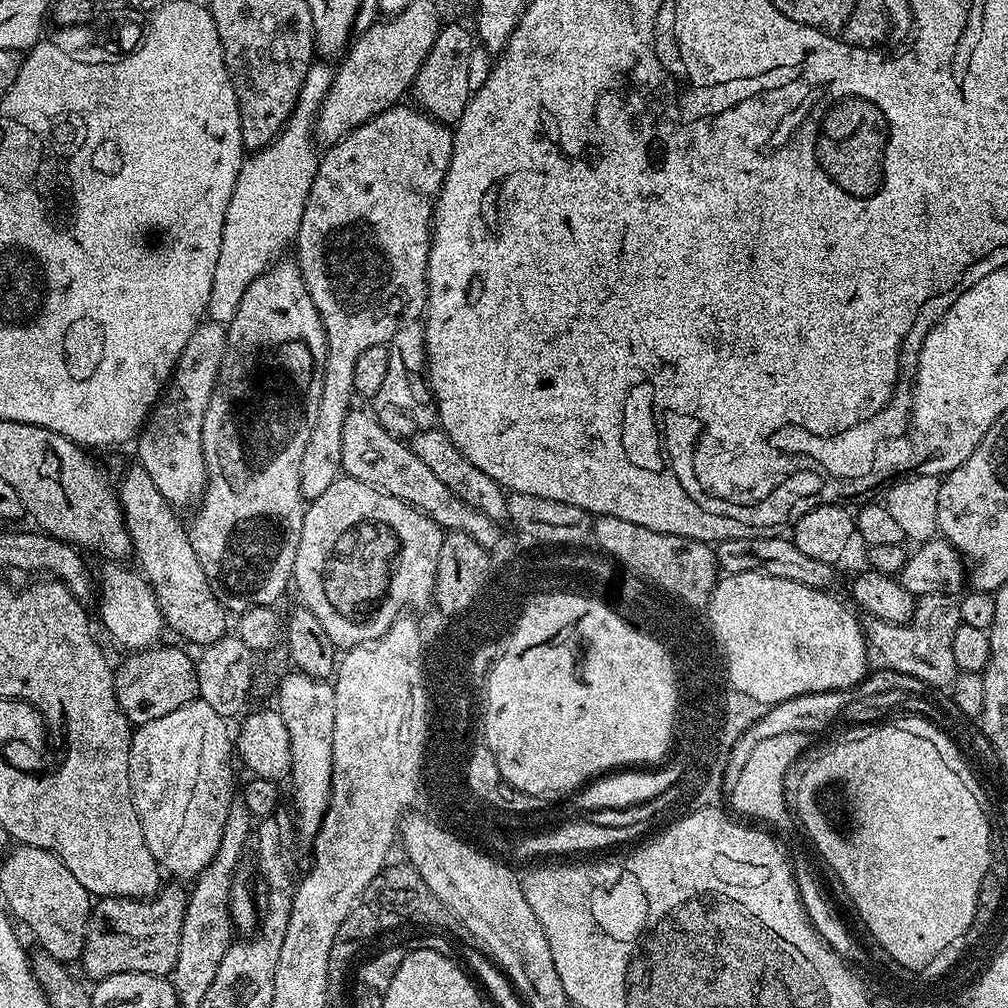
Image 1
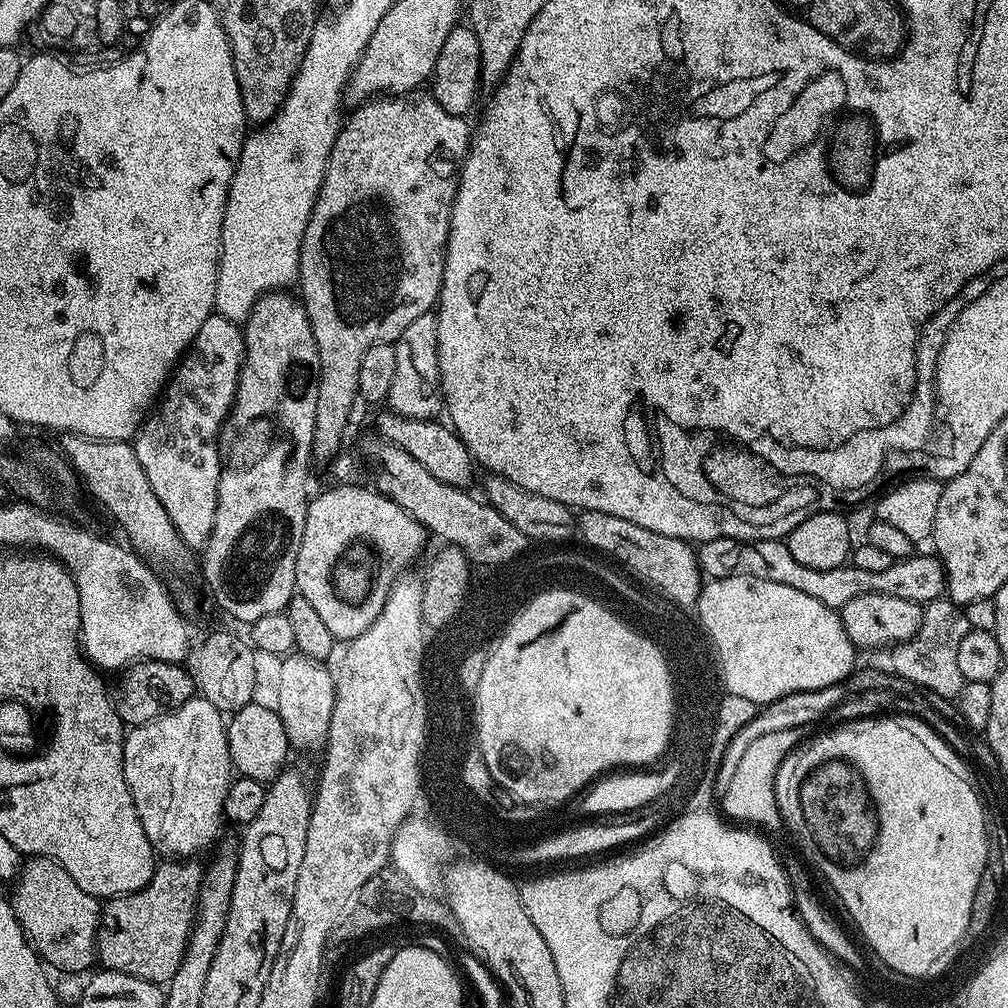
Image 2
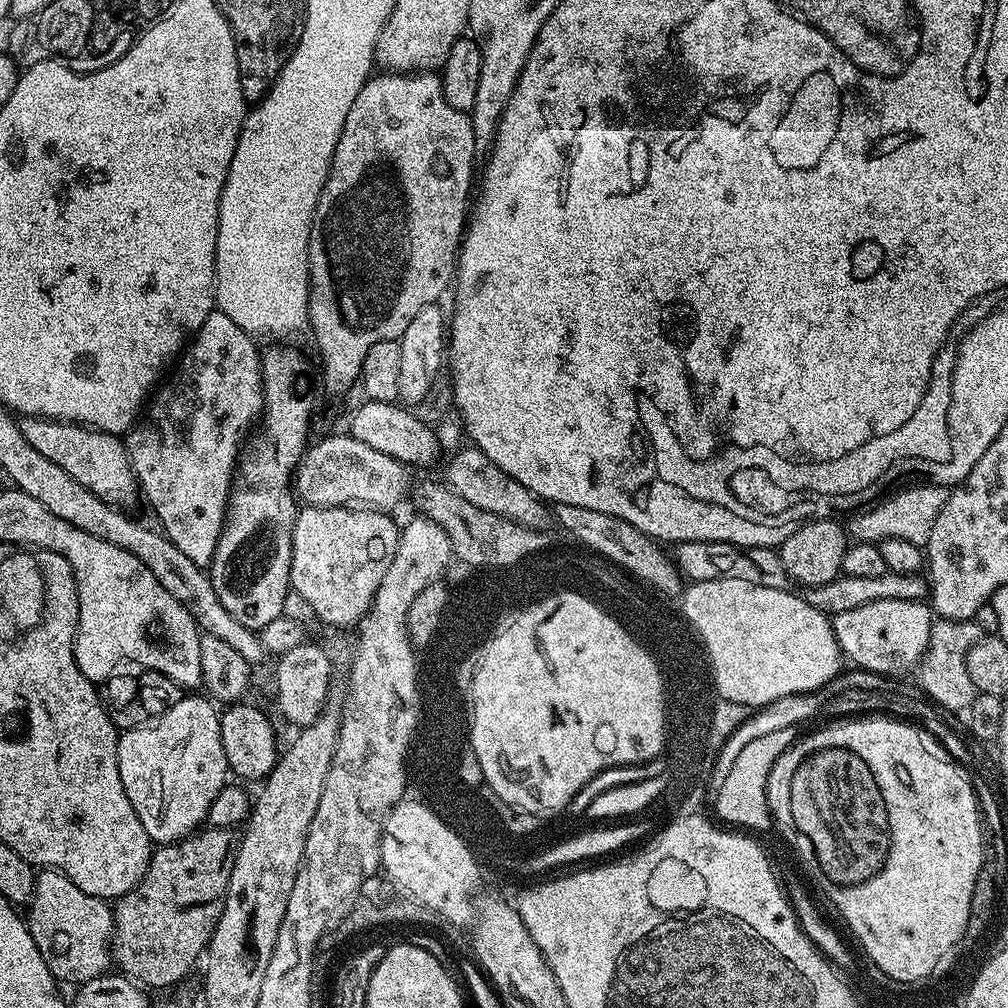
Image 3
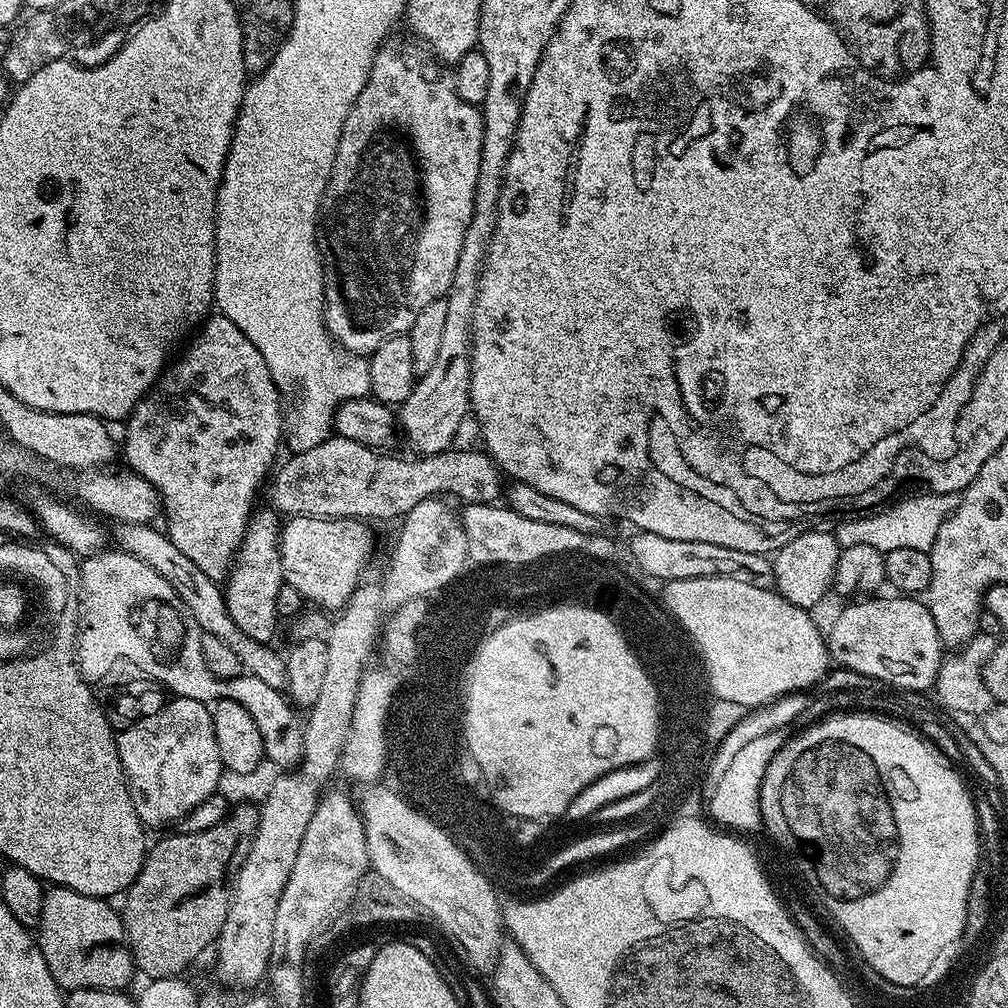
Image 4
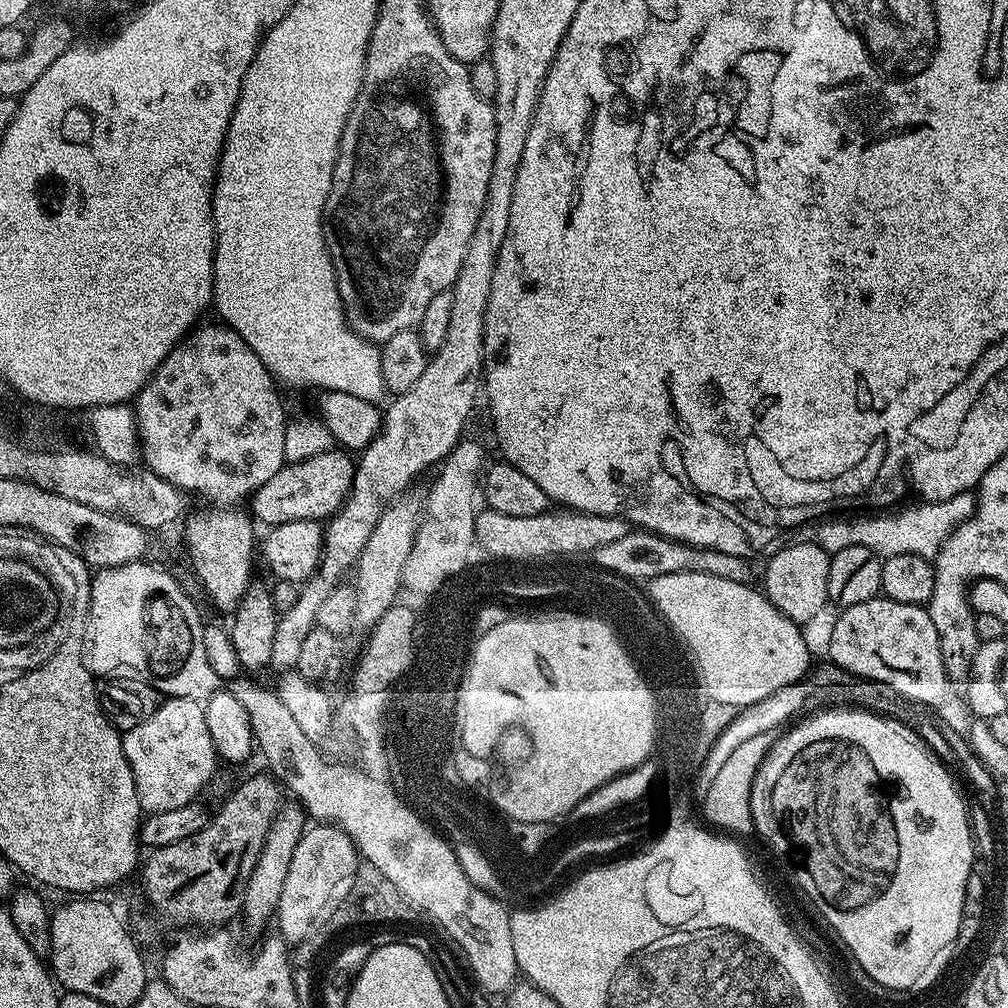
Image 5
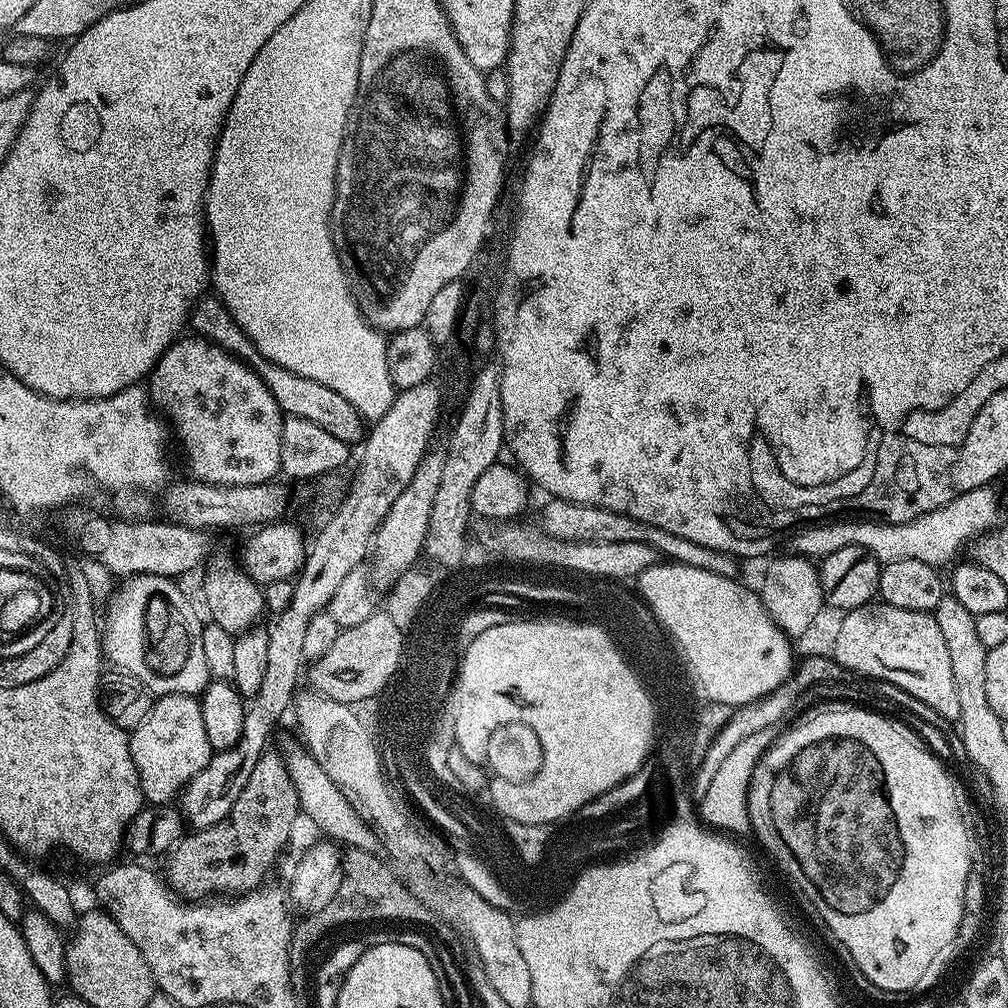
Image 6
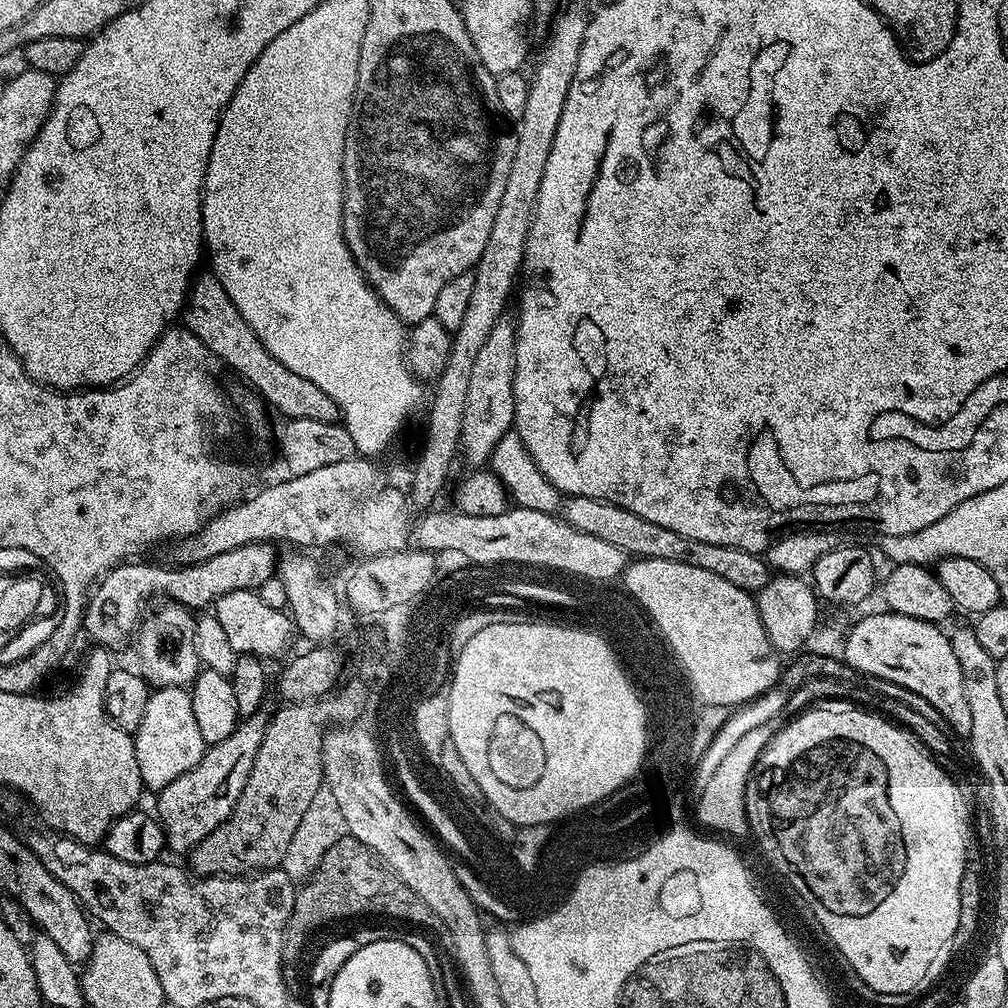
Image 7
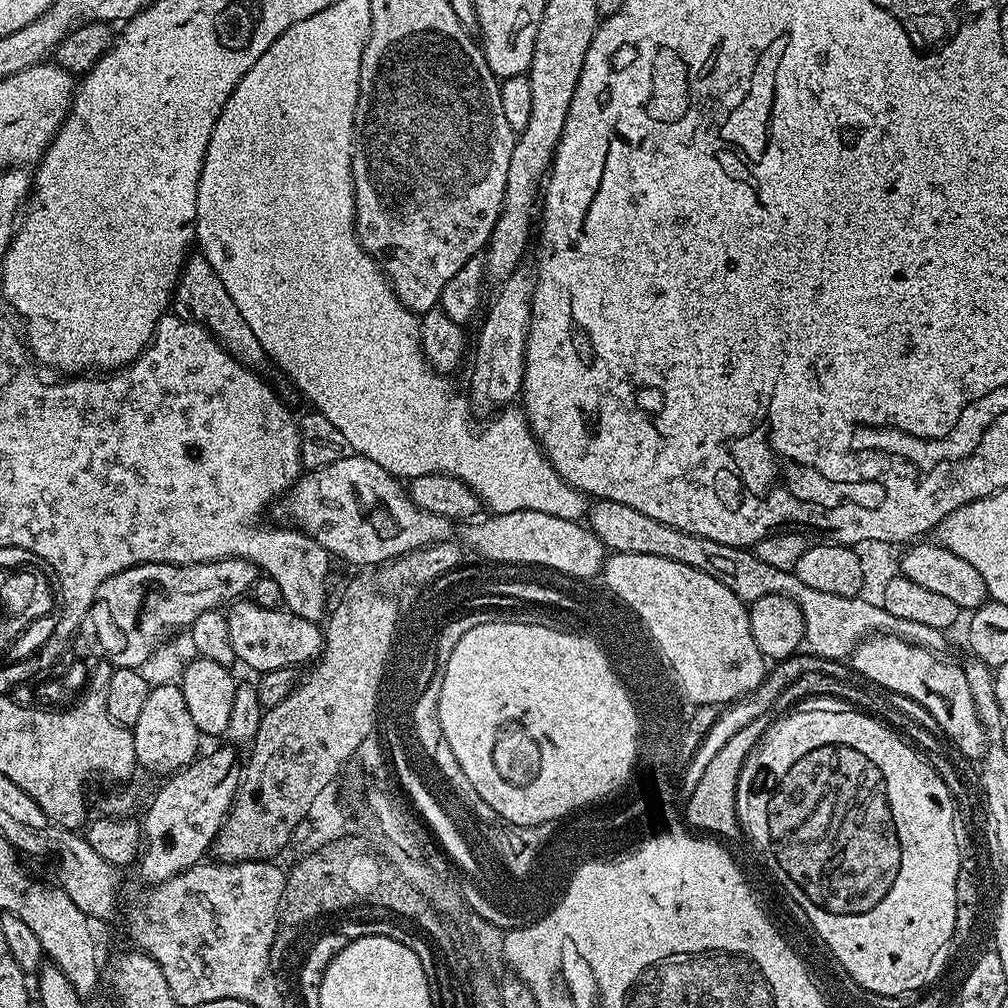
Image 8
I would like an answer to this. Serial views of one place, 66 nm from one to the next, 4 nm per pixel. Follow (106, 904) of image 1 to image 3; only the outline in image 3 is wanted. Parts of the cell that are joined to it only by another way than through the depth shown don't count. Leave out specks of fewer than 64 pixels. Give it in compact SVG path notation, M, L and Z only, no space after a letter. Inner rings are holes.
M206 828L181 840L177 840L172 844L159 845L151 856L150 866L147 868L146 874L142 878L142 882L134 888L134 890L119 897L114 904L114 933L113 933L113 961L126 976L133 981L150 988L166 988L178 983L184 979L192 966L195 964L198 956L203 955L210 938L216 931L217 920L221 916L221 910L224 904L225 891L229 884L229 874L231 872L231 857L234 852L234 836L229 829L222 828Z

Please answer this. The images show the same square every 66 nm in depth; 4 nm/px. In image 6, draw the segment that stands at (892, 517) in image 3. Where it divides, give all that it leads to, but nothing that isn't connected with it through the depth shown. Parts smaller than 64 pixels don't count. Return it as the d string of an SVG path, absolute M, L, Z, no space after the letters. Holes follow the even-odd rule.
M985 486L966 490L966 494L958 494L958 498L946 502L946 506L938 506L938 510L924 512L918 518L901 524L881 524L879 520L871 518L860 518L855 522L848 518L817 522L811 526L801 527L795 533L797 536L792 540L791 551L797 556L807 556L809 560L819 562L842 550L842 546L853 544L865 548L874 559L880 561L881 565L915 558L917 562L926 562L930 566L943 569L944 564L951 565L957 559L955 556L968 543L969 547L977 538L997 527L996 519L1000 516L1000 504L996 501L994 489L995 487Z

